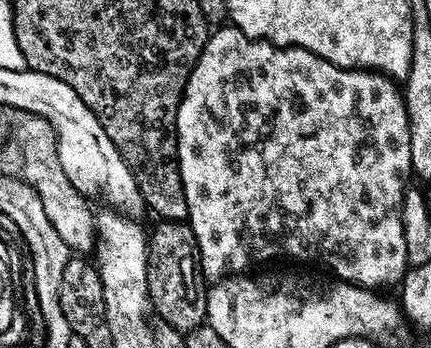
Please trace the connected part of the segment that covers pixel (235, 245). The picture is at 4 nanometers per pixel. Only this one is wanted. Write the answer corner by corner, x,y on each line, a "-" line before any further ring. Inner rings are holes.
222,25
217,28
218,31
209,36
206,41
206,48
200,53
198,65
192,69
192,73
186,82
186,89
182,93
182,100
178,106
178,116
174,122
176,132
176,142
178,144
178,168
180,169
180,177
184,185
184,197
186,198
186,219
189,222
192,233
198,242
198,258
200,260
200,270
207,280
217,281
225,279
232,275
241,275
249,272
249,267
254,267
257,263
266,263
269,259
278,259
282,254
286,254
290,259
299,259
302,263
323,263
328,270
334,274
335,280
343,283
354,283
358,287
367,289
382,289
378,287
394,287
397,288
402,280
406,277
408,264
406,262
406,246
404,245
404,225
402,224
402,198
406,196
408,184
406,182
412,179
410,170
410,162
412,161
412,153
410,152
410,122
406,116
406,101
403,92
390,79
385,79
382,75
377,75
374,71
341,71
338,63
329,63
324,61
324,57
320,57
316,53
312,53
303,47
279,47
277,43
267,43
261,39
249,39
239,27
233,25
-
202,71
211,71
214,75
219,75
222,80
218,83
214,95
218,99
223,99
223,103
215,109
210,115
210,124
206,127
206,136
202,139

